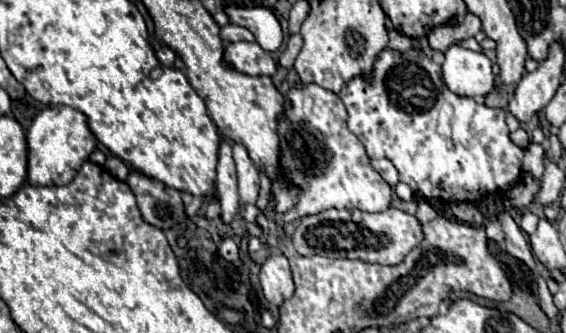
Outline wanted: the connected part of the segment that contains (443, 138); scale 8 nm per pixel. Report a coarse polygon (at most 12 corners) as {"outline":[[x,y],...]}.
{"outline":[[420,49],[340,91],[348,129],[428,199],[506,193],[504,109]]}

